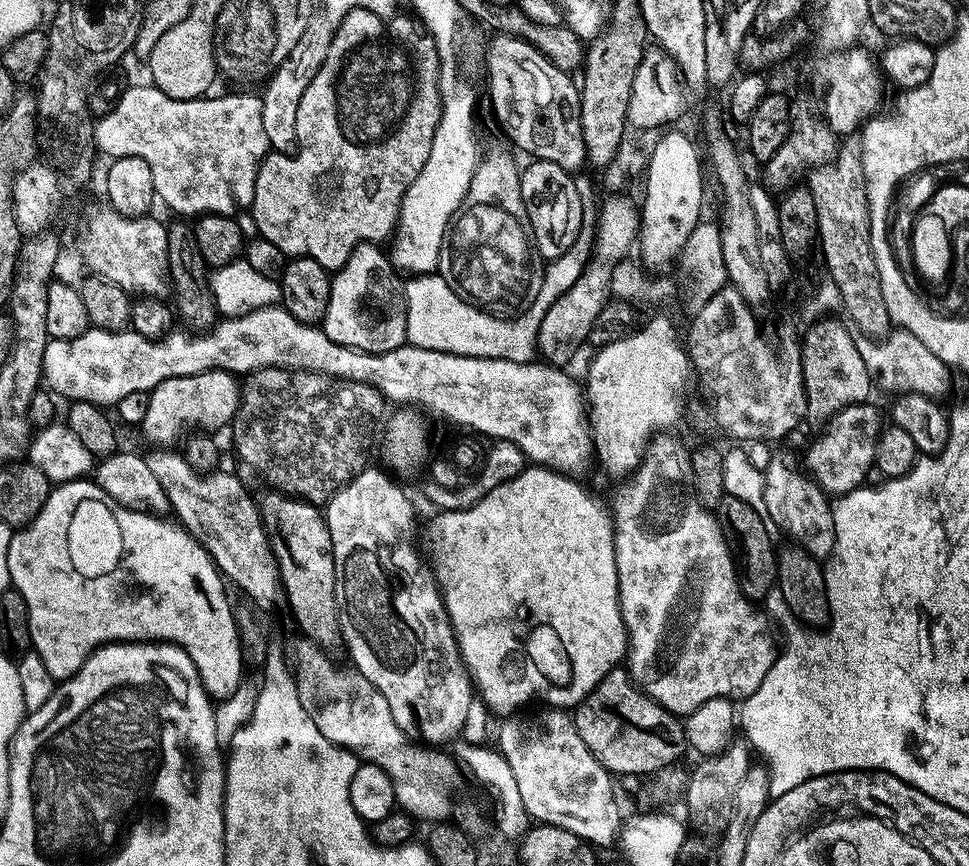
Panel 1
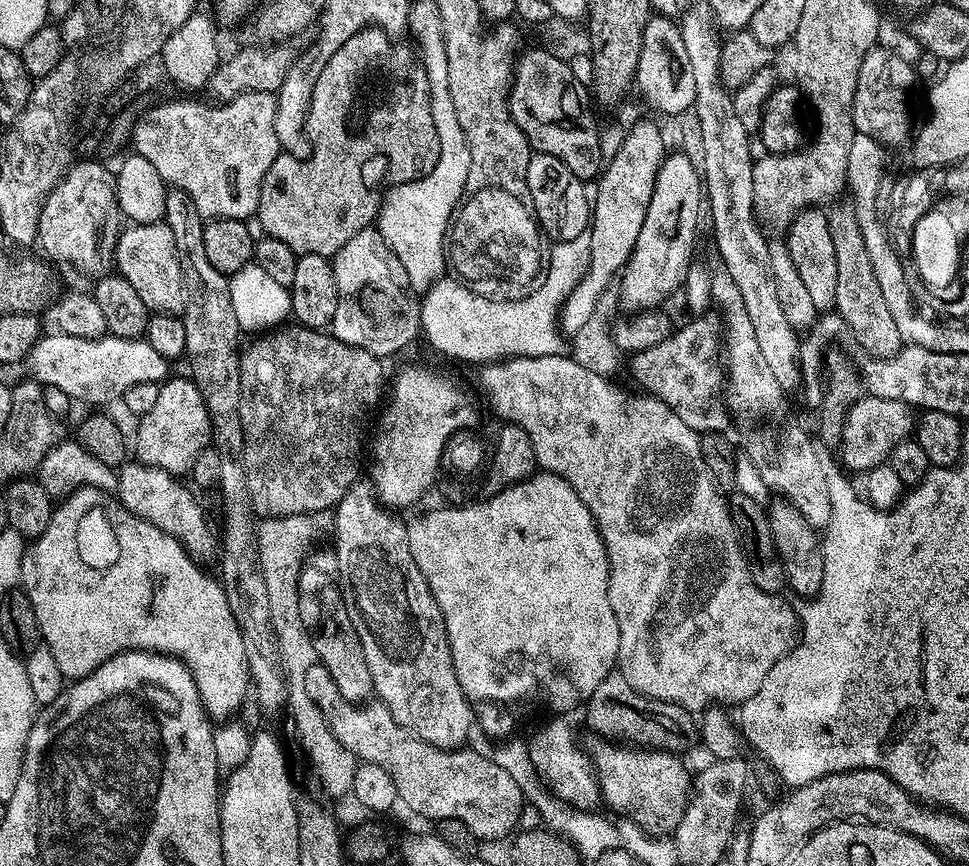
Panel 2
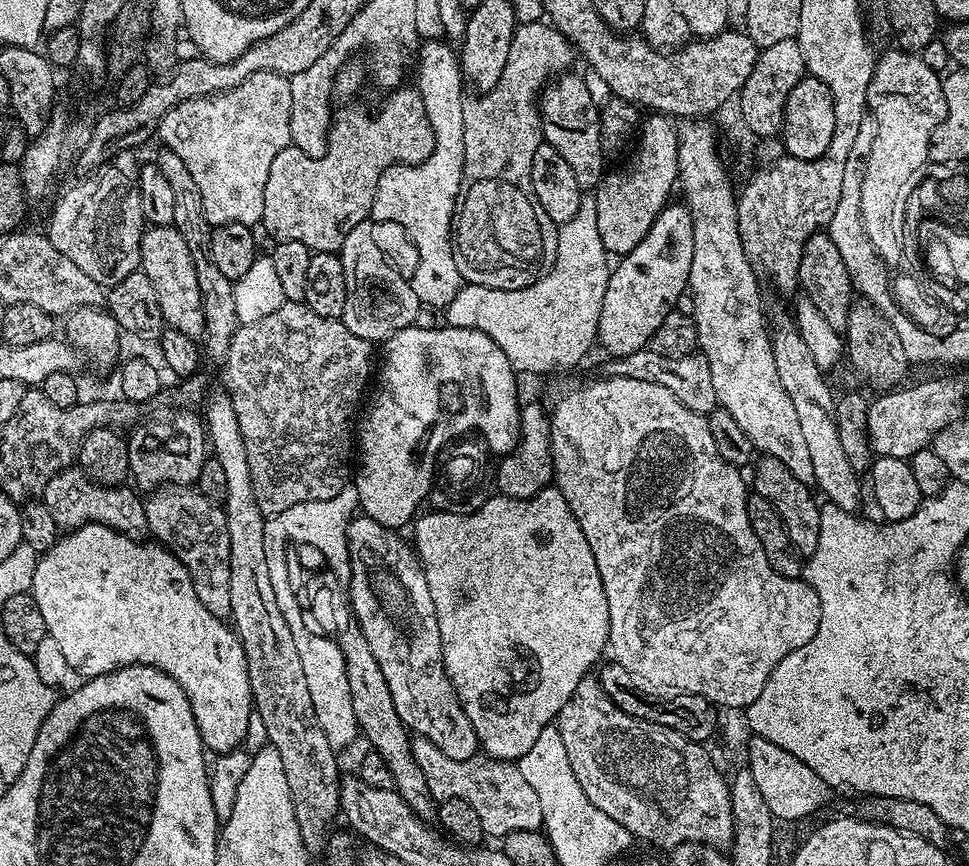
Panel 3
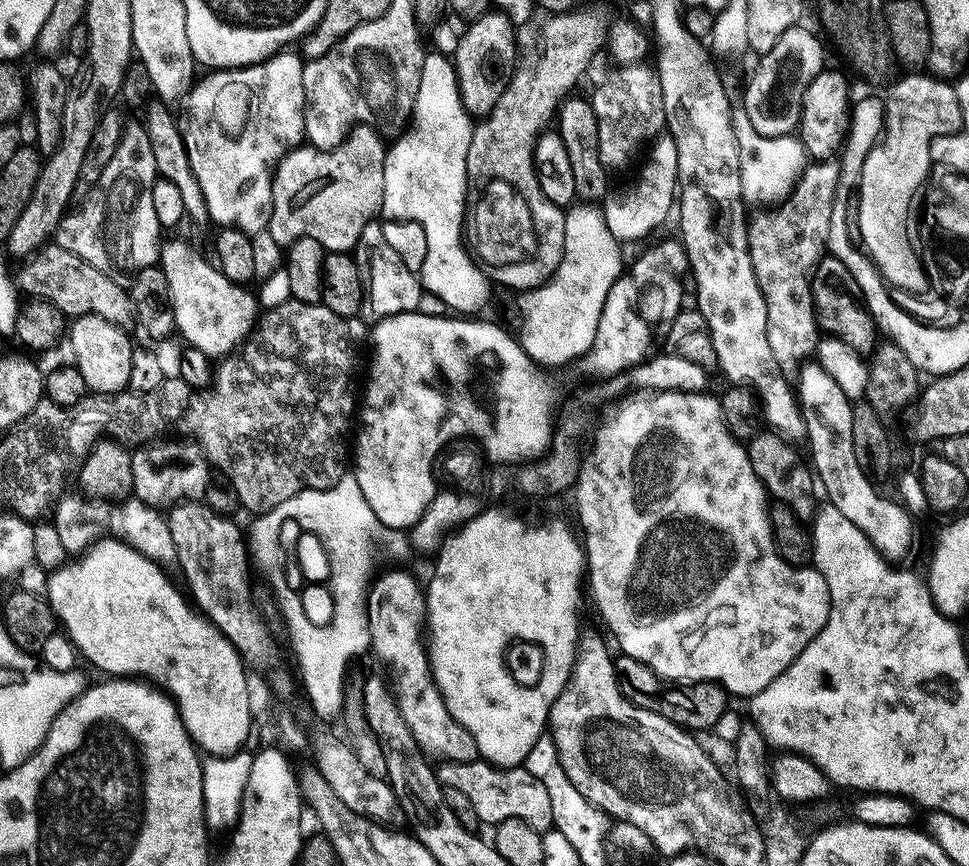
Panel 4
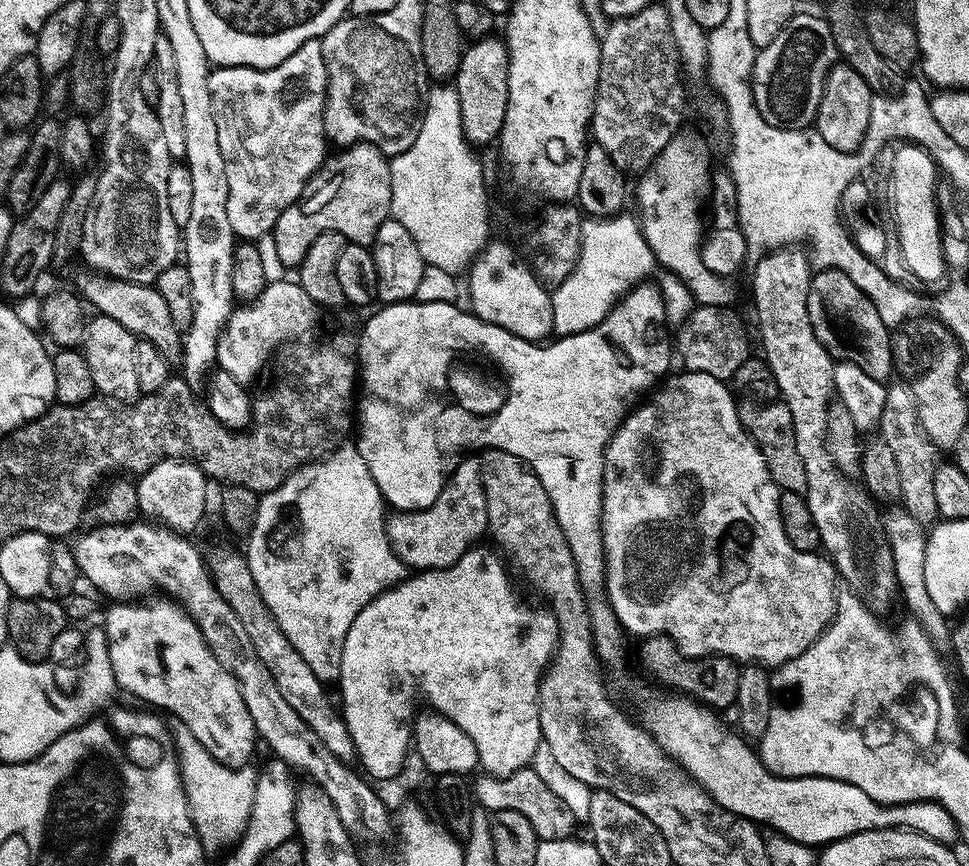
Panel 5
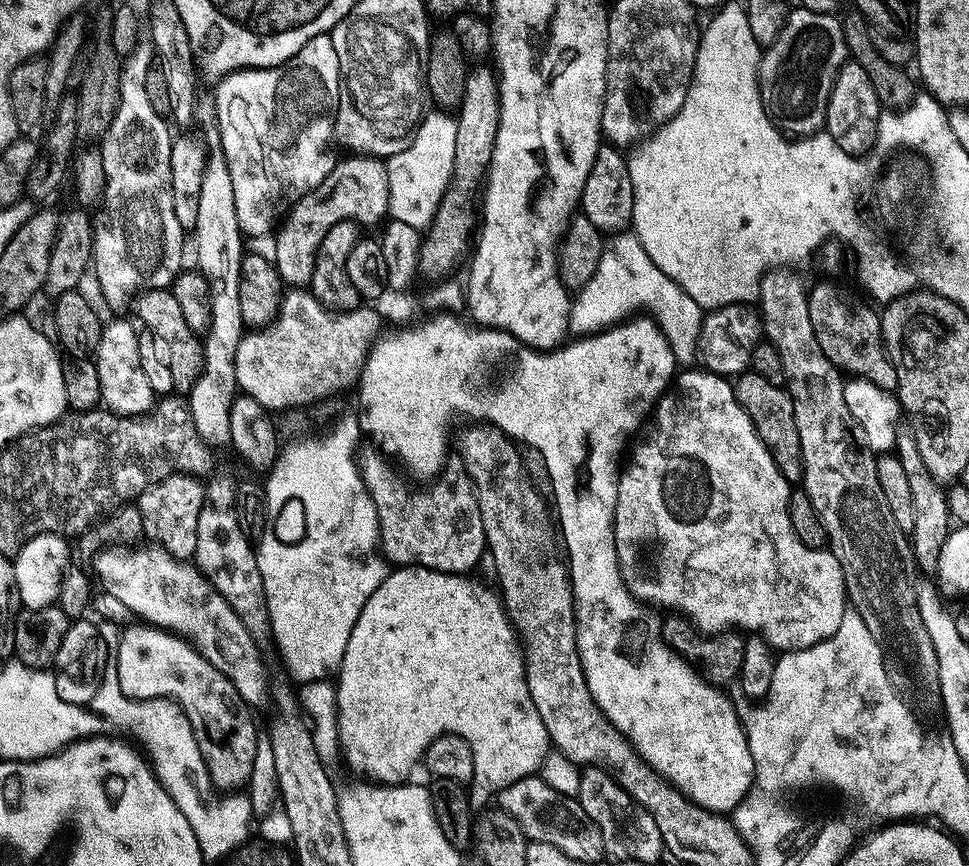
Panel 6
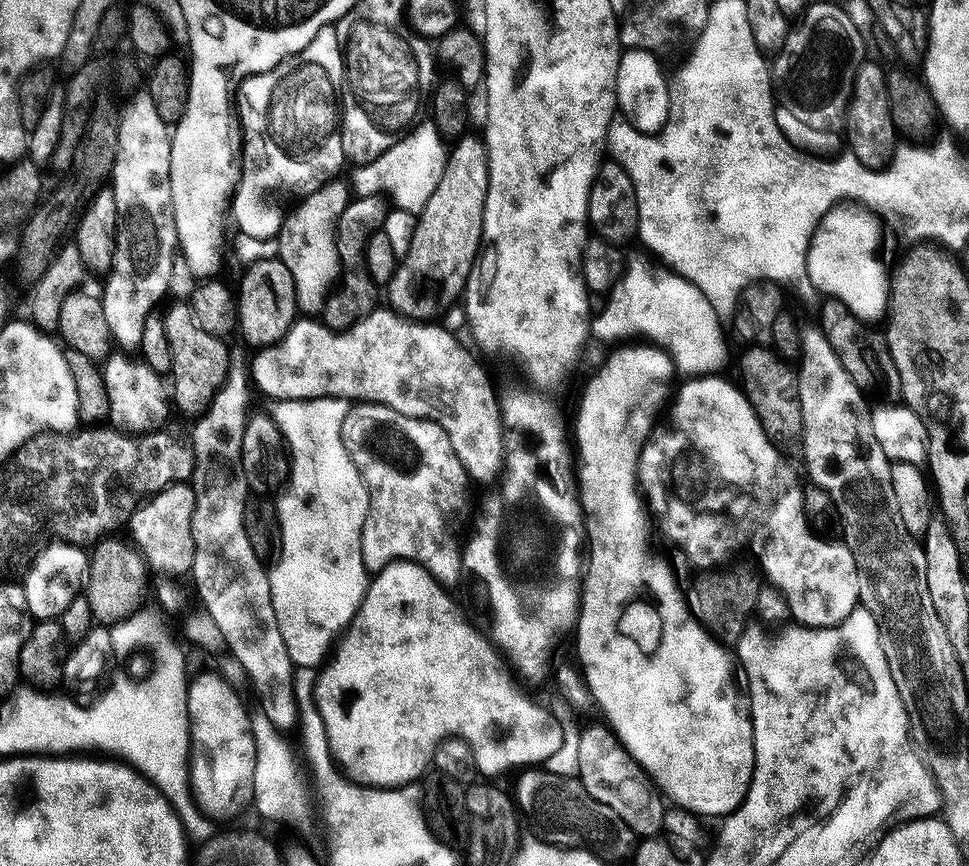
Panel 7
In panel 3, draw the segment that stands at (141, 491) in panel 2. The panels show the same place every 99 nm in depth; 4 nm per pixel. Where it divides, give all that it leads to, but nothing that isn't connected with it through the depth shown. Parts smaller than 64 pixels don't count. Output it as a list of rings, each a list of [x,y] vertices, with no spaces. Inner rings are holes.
[[[170,484],[147,493],[144,513],[148,532],[156,535],[153,537],[186,566],[190,582],[194,582],[194,594],[202,598],[202,606],[215,616],[231,617],[230,534],[226,530],[223,507],[197,492],[195,487]]]

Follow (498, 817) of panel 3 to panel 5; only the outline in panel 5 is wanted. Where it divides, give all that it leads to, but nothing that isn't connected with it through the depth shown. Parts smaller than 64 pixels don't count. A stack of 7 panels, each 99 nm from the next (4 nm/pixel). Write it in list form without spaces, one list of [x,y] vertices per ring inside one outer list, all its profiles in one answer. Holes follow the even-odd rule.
[[[532,767],[523,768],[509,776],[480,774],[476,778],[476,784],[474,780],[471,785],[472,795],[475,803],[479,807],[487,809],[489,813],[518,810],[518,814],[525,816],[530,822],[530,826],[534,826],[534,830],[541,840],[566,840],[573,835],[572,827],[577,827],[578,824],[574,814],[570,814],[570,810],[566,810],[562,798],[558,798],[558,794],[553,794],[547,788],[546,782],[542,782],[542,778],[538,778],[538,774],[534,774]]]

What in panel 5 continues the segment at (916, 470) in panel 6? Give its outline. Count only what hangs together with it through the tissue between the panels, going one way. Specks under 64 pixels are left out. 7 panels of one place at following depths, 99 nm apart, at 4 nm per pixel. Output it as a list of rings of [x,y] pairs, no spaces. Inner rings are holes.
[[[906,382],[899,383],[887,385],[886,404],[882,406],[878,434],[886,442],[888,449],[894,453],[898,465],[902,485],[899,503],[918,523],[928,526],[938,516],[938,502],[934,499],[934,474],[938,463],[936,457],[938,449],[918,418],[918,402],[914,398],[914,390]]]

